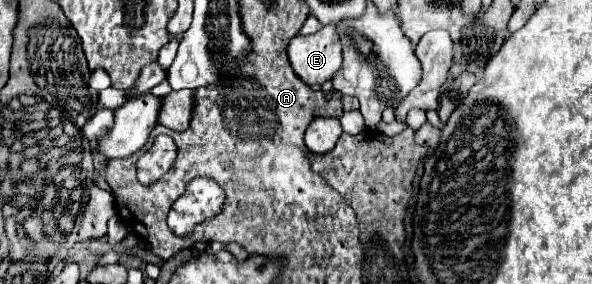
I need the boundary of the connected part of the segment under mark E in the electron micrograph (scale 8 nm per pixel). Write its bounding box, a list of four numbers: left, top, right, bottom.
[287,24,341,86]

